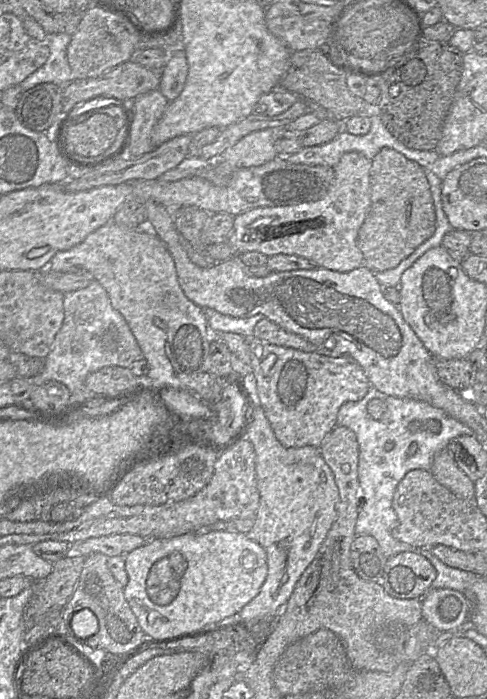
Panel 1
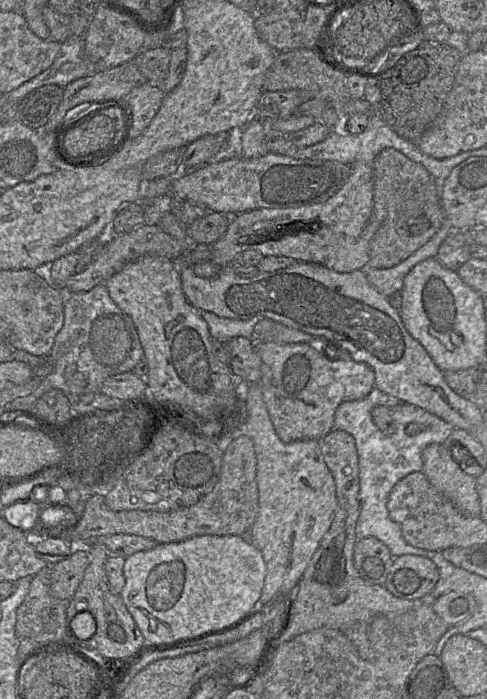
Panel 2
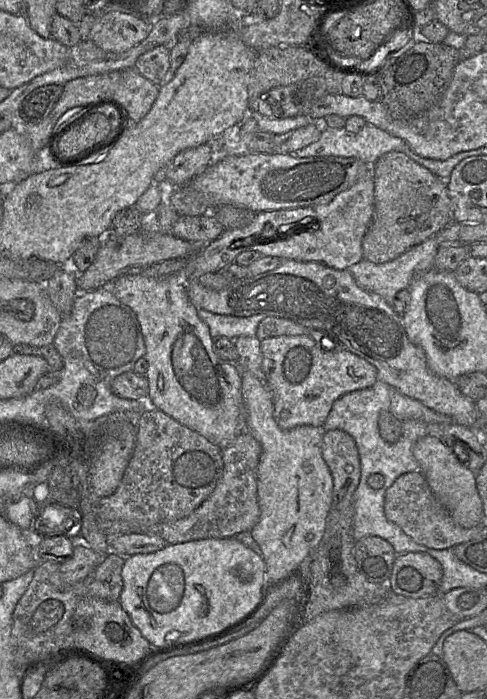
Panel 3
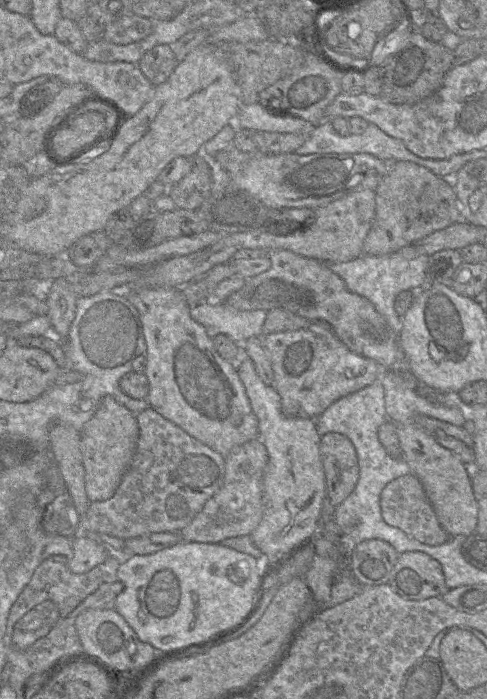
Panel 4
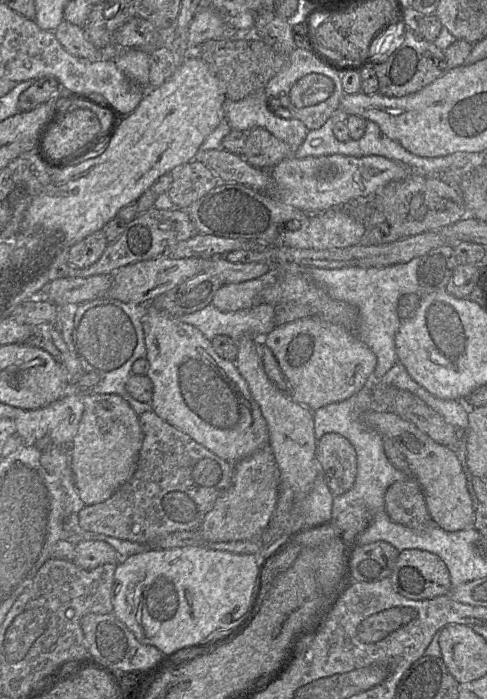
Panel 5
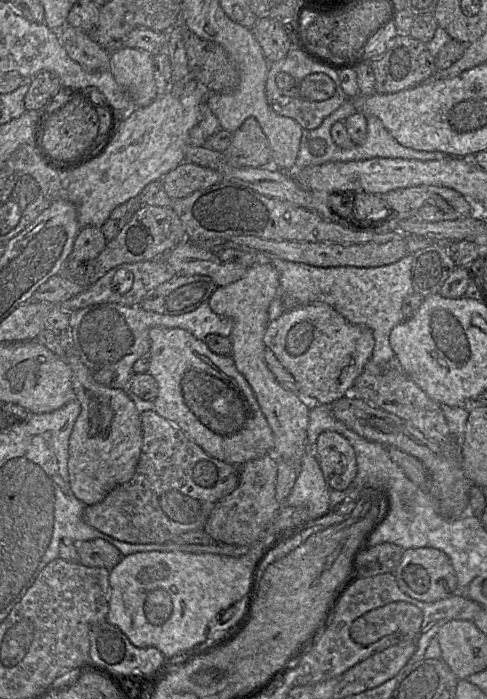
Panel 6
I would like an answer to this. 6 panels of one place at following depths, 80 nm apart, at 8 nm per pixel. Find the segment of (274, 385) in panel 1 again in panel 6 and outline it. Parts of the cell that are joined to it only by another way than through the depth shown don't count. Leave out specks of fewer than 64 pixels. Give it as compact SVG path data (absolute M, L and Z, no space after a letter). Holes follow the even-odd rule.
M323 302L298 306L270 321L264 335L264 343L293 375L299 386L299 395L310 405L331 404L350 394L357 377L371 360L375 345L373 332L369 327L348 322L333 307Z

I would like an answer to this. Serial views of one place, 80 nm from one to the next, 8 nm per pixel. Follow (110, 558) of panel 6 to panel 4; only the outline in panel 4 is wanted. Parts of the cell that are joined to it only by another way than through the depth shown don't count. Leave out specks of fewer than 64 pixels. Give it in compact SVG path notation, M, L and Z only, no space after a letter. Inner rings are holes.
M89 537L73 539L72 550L73 558L66 565L74 574L89 572L109 557L104 546Z

